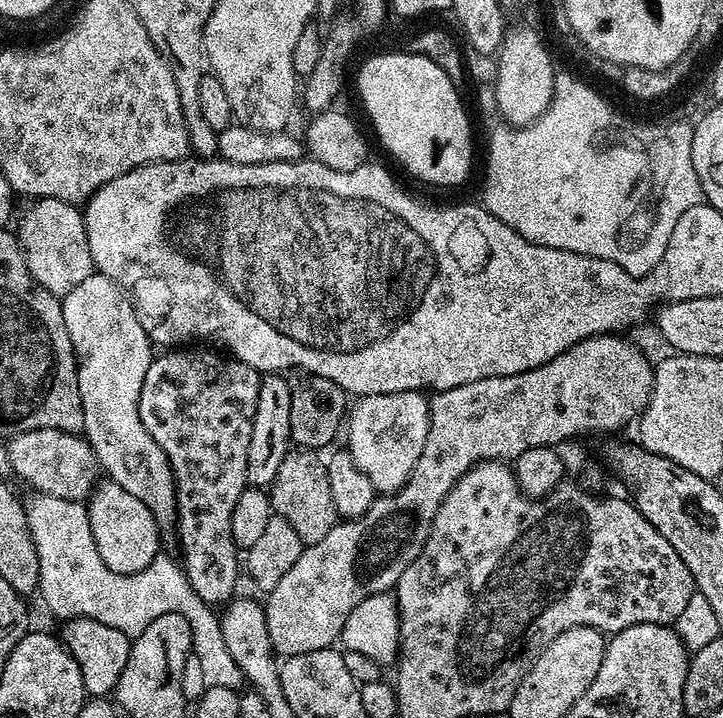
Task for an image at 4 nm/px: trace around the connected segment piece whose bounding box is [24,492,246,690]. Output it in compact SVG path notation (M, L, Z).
M36 492L27 497L24 509L34 546L38 550L38 596L44 599L45 606L54 615L60 616L61 621L90 618L135 638L146 630L146 626L150 626L150 622L154 622L154 618L162 618L162 614L182 614L182 618L190 622L192 651L198 662L202 662L206 686L226 686L237 690L245 687L242 670L238 662L234 662L222 638L217 609L194 594L183 567L175 559L172 561L167 554L161 554L138 574L114 574L110 566L102 562L98 546L94 546L87 503Z

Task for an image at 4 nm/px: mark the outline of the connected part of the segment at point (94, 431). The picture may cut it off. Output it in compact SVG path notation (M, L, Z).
M93 274L62 297L62 314L76 351L78 394L82 394L84 411L82 435L94 450L97 465L154 514L165 541L175 541L176 479L162 446L142 426L138 410L142 382L154 359L154 345L138 322L131 295L108 276Z

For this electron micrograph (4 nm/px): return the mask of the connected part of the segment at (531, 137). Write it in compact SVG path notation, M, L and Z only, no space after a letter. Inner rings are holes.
M557 76L554 82L554 90L550 98L550 106L533 120L532 123L523 126L503 126L496 128L492 132L492 137L488 140L488 169L484 172L484 200L482 206L494 218L506 222L522 238L526 238L535 244L550 246L558 250L570 250L578 254L586 254L594 258L606 258L610 262L618 262L622 270L626 270L630 276L645 276L666 254L666 242L670 242L670 234L674 234L674 225L678 223L678 218L690 210L690 206L698 206L704 200L704 191L698 182L698 174L694 170L692 161L692 130L691 123L674 122L670 126L656 128L631 127L625 123L620 116L613 115L605 104L601 103L592 92L586 88L580 89L574 86L571 79Z

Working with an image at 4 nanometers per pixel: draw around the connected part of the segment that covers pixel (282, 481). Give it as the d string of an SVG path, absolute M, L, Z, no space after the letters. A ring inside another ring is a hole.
M292 450L282 462L278 474L270 485L272 511L286 518L298 533L298 538L307 546L322 542L326 534L338 523L334 497L330 495L330 478L327 463L320 460L321 453L316 450Z

